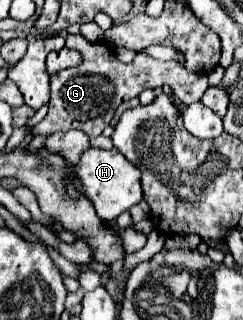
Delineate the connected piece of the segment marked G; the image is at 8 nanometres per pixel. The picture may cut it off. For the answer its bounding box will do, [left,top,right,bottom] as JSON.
[33,33,209,137]

